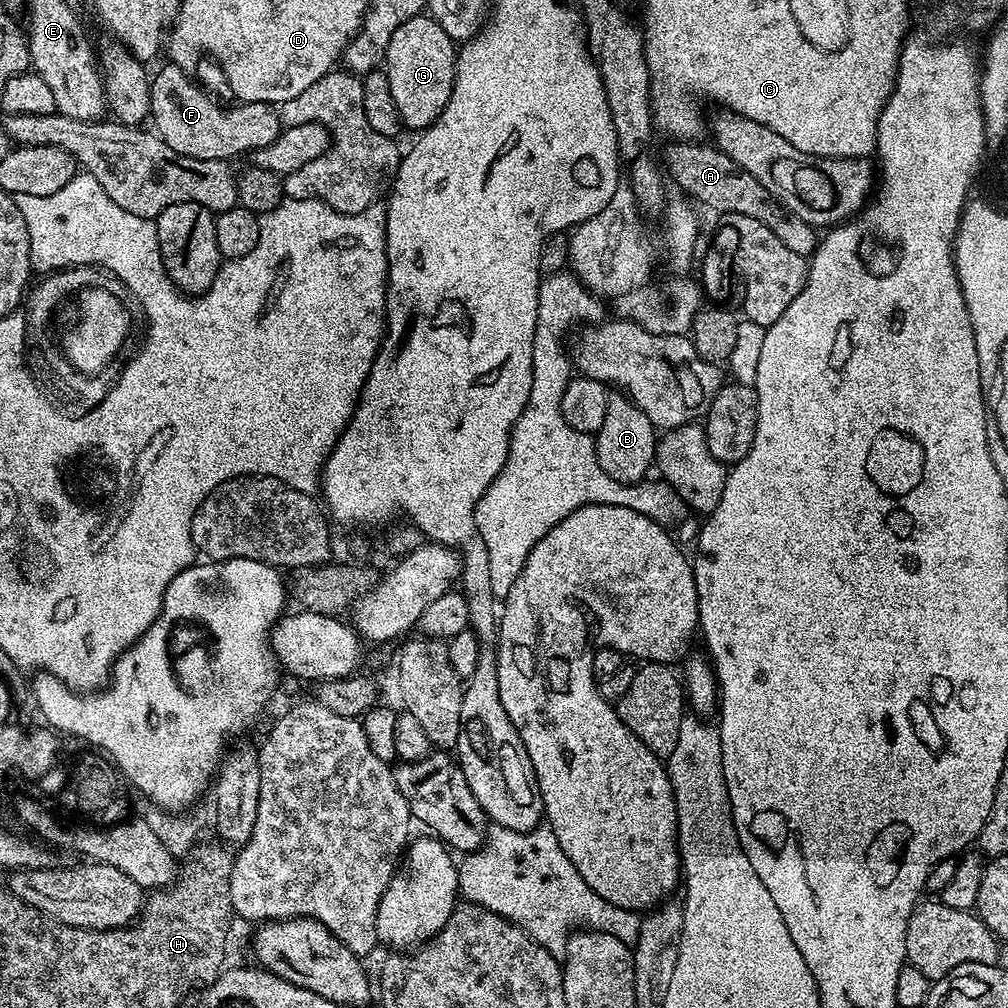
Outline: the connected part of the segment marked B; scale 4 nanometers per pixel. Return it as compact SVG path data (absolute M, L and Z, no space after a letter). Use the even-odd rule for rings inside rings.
M623 394L609 395L606 418L602 418L602 426L595 432L594 439L598 466L601 472L608 475L609 480L617 480L619 484L636 484L651 473L648 471L653 471L658 429L627 396Z

